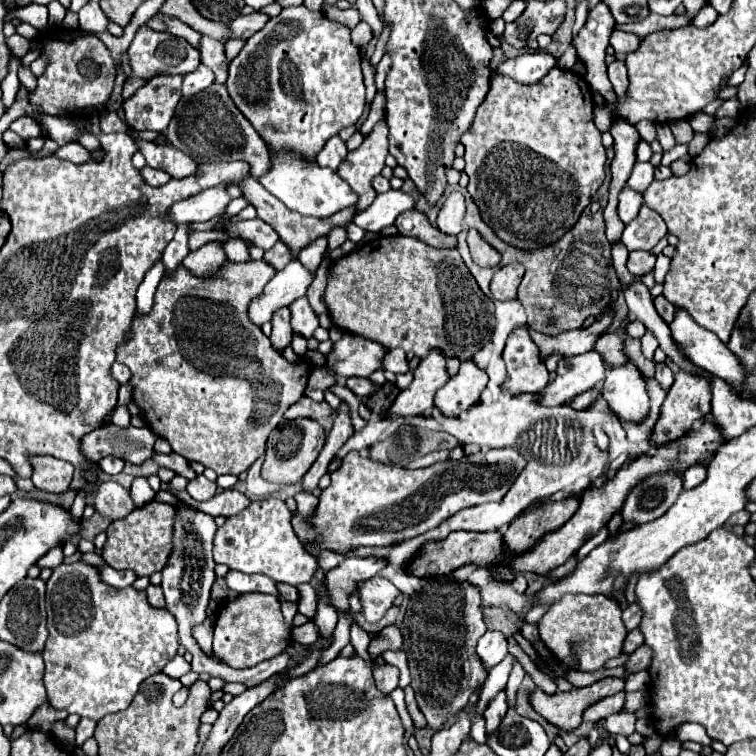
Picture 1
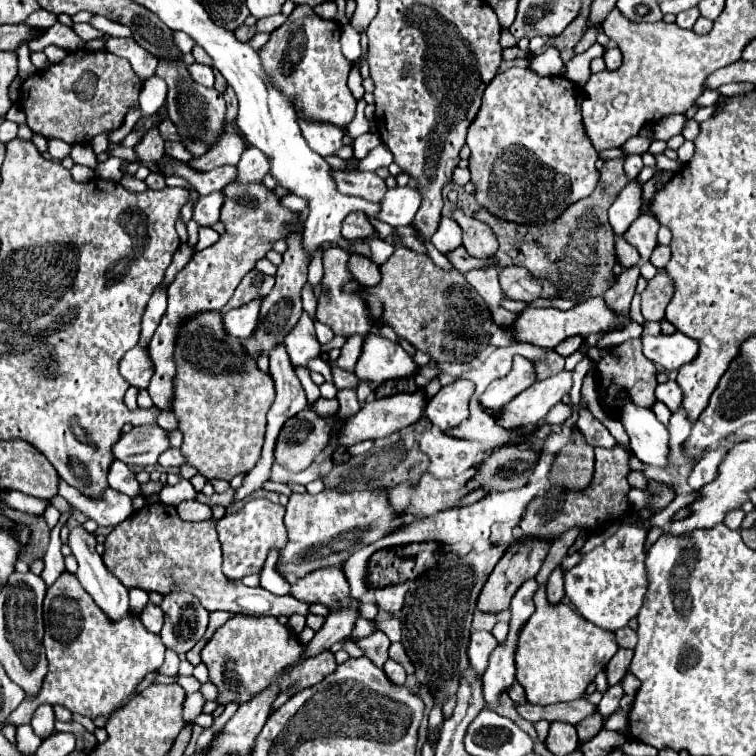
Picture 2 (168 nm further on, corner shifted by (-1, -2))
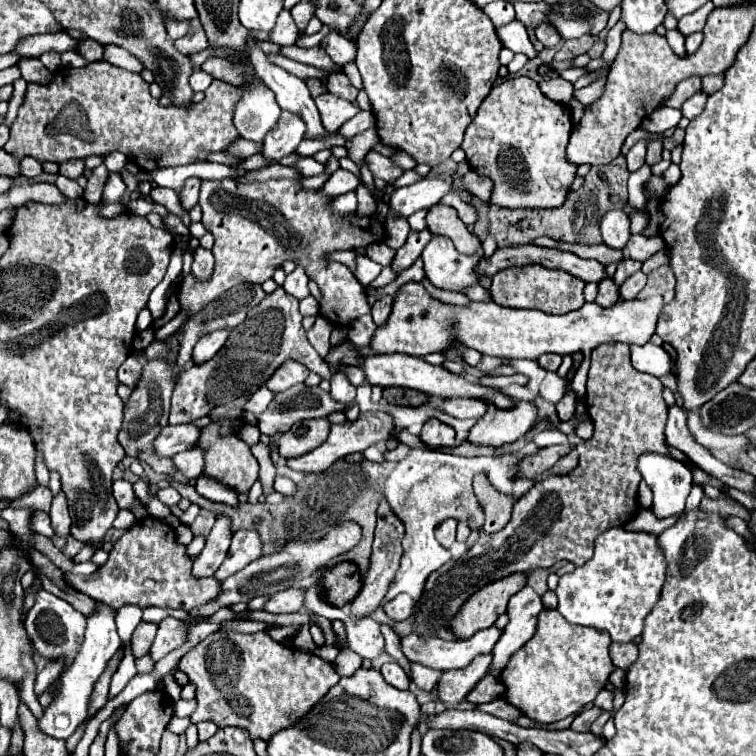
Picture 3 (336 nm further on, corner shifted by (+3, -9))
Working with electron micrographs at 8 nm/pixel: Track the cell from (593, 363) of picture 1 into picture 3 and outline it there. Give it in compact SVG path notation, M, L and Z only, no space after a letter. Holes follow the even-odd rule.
M517 401L511 409L489 409L469 431L471 443L499 447L523 437L537 423L537 405Z

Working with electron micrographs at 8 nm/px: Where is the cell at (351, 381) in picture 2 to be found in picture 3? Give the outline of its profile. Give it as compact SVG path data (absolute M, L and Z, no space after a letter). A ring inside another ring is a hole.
M277 287L273 293L265 295L265 299L249 311L245 323L231 331L225 347L213 359L181 373L171 399L169 423L191 423L193 419L205 417L213 407L227 405L243 393L255 393L261 385L265 385L265 381L269 381L273 371L285 359L297 359L321 379L331 379L333 371L309 345L301 319L303 315L299 313L299 301L289 297L283 287Z

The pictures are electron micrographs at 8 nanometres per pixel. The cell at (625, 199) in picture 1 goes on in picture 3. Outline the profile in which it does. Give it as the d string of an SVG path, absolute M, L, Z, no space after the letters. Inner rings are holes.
M613 209L601 219L603 243L613 249L623 249L631 237L629 233L629 217L621 209Z

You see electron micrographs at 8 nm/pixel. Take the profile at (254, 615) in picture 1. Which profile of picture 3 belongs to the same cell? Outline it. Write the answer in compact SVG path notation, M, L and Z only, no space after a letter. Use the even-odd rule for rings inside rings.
M211 633L181 659L179 669L185 671L189 681L197 687L197 709L191 715L193 723L213 721L217 727L245 727L249 729L251 739L261 737L265 741L273 733L285 729L305 715L339 681L333 663L327 663L321 657L299 651L295 647L289 649L273 641L267 633Z

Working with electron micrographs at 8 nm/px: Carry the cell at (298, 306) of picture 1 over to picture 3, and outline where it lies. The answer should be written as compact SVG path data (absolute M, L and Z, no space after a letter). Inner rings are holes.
M285 361L285 365L281 365L281 369L277 369L277 373L273 373L273 377L267 381L267 387L273 393L279 393L297 383L303 383L307 375L309 369L305 369L305 365L301 365L299 361Z

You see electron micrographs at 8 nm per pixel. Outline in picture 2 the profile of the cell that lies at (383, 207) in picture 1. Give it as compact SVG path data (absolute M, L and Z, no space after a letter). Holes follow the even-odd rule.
M397 186L387 190L381 202L379 220L387 222L389 226L409 226L413 222L413 214L421 204L419 188L411 186Z

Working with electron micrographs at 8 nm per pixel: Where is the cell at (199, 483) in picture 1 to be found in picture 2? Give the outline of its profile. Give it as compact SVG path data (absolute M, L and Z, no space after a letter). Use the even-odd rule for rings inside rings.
M183 478L175 486L169 486L169 484L163 486L163 490L159 492L159 500L165 504L171 504L171 506L177 506L185 500L195 500L195 496L197 496L197 492L193 490L191 482L183 480Z

